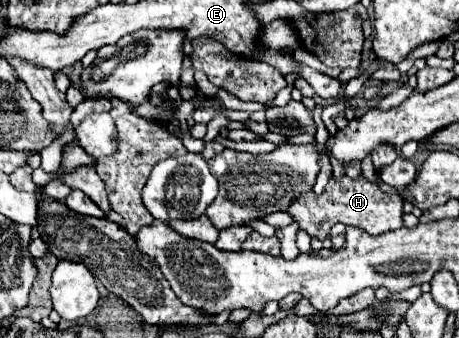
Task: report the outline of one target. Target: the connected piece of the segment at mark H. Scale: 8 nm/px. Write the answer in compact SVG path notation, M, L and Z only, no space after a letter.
M331 175L329 183L321 195L317 195L313 189L301 193L299 197L295 197L291 201L291 205L287 207L287 213L293 215L293 219L299 223L299 229L307 231L309 237L317 237L321 241L325 241L329 237L329 229L333 227L333 223L355 225L355 227L367 231L369 235L381 235L385 231L403 227L403 219L401 219L403 217L403 197L399 193L397 195L383 193L379 189L379 185L371 183L363 175L359 175L357 179L351 179L347 175L343 175L341 179L335 179Z

